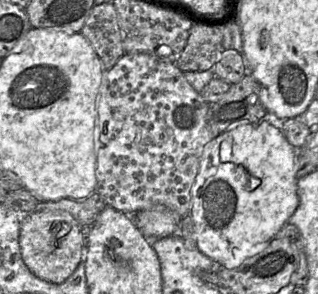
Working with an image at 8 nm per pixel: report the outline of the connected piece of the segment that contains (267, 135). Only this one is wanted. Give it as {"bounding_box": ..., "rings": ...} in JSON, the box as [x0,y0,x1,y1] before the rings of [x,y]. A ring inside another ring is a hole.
{"bounding_box":[189,119,299,269],"rings":[[[264,119],[258,122],[244,122],[237,124],[214,137],[203,150],[199,169],[191,188],[191,210],[189,215],[192,217],[195,225],[196,248],[227,269],[235,269],[239,267],[246,259],[262,251],[290,220],[299,205],[296,178],[296,154],[297,150],[288,142],[283,131],[274,127]]]}

